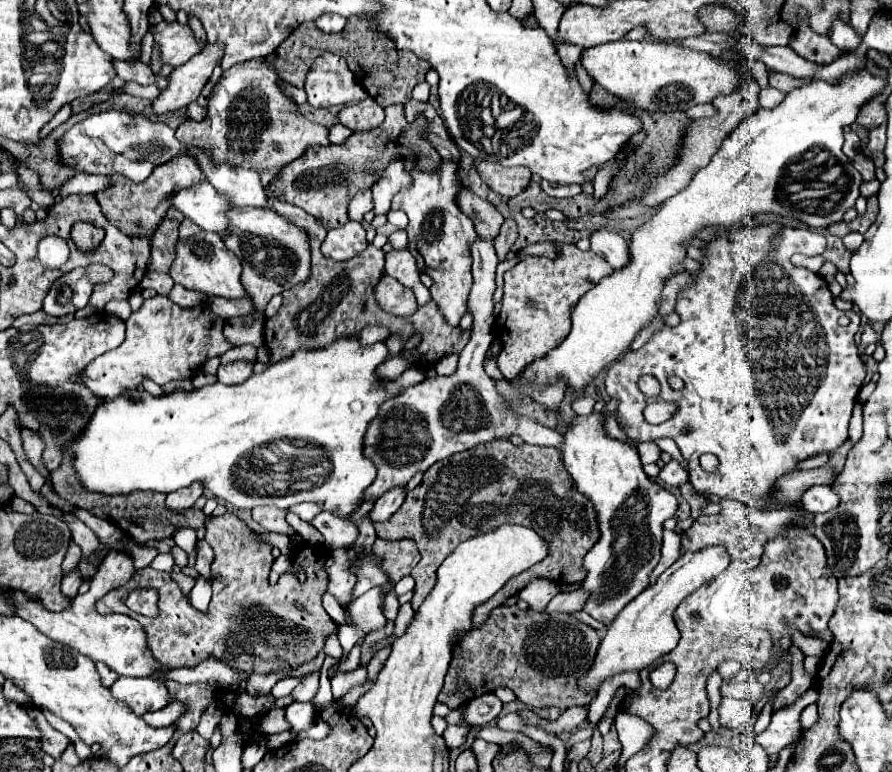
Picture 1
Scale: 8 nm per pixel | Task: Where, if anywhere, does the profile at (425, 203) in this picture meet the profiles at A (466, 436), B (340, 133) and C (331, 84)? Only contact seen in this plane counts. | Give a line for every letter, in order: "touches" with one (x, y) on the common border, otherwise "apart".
A: touches (471, 273)
B: apart
C: apart

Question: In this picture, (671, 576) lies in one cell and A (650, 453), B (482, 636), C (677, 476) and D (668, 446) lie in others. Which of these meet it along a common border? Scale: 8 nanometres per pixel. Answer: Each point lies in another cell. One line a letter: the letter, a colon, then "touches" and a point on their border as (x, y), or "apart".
A: apart
B: touches (589, 670)
C: apart
D: apart

